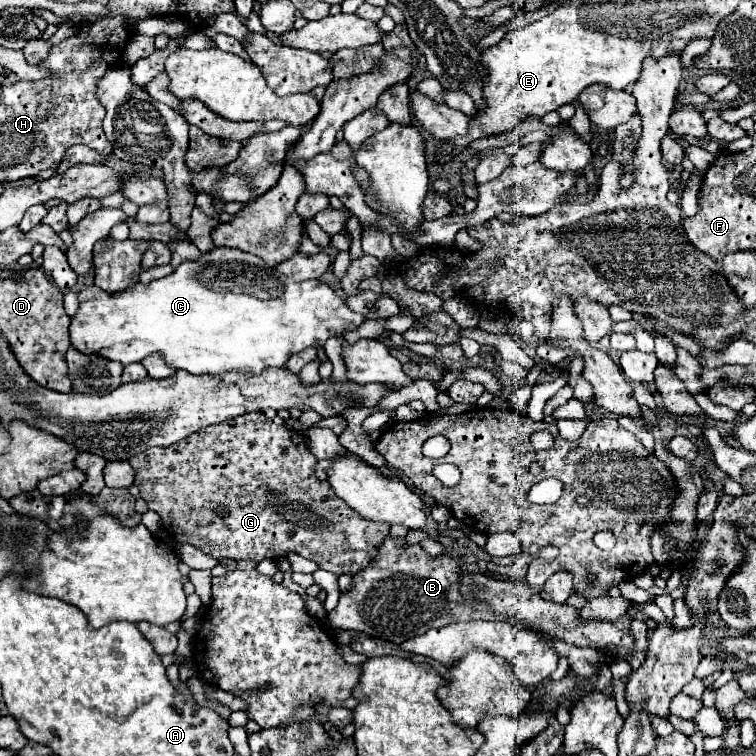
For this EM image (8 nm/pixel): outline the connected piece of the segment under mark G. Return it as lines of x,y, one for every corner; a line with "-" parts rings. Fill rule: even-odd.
246,413
242,417
234,417
230,421
222,421
218,425
200,429
196,433
192,433
190,437
166,447
166,449
146,449
144,453
138,453
130,459
130,465
136,471
136,481
134,485
140,489
142,499
148,503
148,509
156,511
162,517
162,525
166,531
170,531
170,535
178,541
178,543
190,543
198,549
202,549
204,553
216,557
216,559
254,559
254,561
262,561
262,559
278,559
284,557
290,551
296,551
298,555
302,555
304,559
310,559
314,563
320,565
320,569
330,571
334,575
356,575
358,571
362,571
376,555
376,545
380,541
384,541
386,537
386,529
390,529
390,525
386,523
376,523
376,521
368,521
364,519
360,513
356,513
352,507
348,507
330,487
328,481
318,481
314,477
314,467
316,467
316,457
308,451
306,447
306,439
302,433
288,429
286,425
274,425
264,413
-
216,507
224,507
228,509
226,517
220,517
216,513

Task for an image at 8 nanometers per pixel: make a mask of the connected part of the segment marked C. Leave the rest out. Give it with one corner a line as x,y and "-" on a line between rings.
218,247
218,249
212,249
212,251
206,251
200,255
200,259
196,261
184,261
182,265
178,265
174,269
174,273
162,277
162,279
156,279
156,281
150,281
148,285
142,285
142,283
136,283
134,287
126,289
126,291
118,291
118,293
106,293
102,291
100,287
96,285
90,285
90,287
82,287
78,291
78,301
80,301
80,307
76,311
76,315
72,317
70,321
70,343
84,355
100,355
108,361
120,361
122,365
130,365
130,363
140,363
144,357
148,357
150,353
160,353
166,361
166,365
170,365
172,369
184,369
188,373
196,373
196,375
202,375
202,373
210,373
210,375
218,375
218,373
226,373
226,371
234,371
234,369
240,369
240,371
248,371
248,373
260,373
264,367
282,367
286,365
286,361
294,355
294,353
300,353
304,351
306,347
324,347
326,339
332,337
332,335
344,335
352,329
356,329
360,323
364,323
364,317
360,313
354,313
352,309
348,309
344,305
344,301
322,281
318,279
312,279
312,281
292,281
290,277
278,273
276,269
268,267
260,257
252,255
252,253
246,253
246,251
240,251
240,249
228,249
228,247

